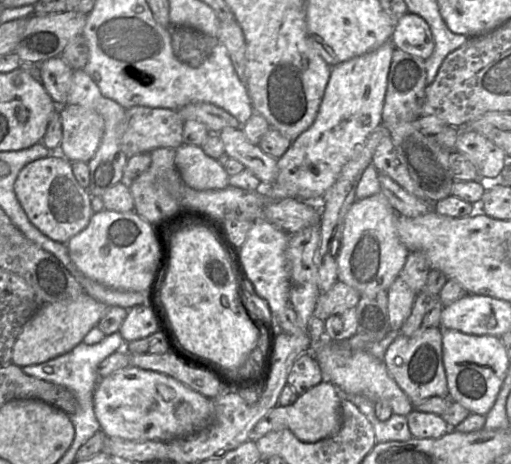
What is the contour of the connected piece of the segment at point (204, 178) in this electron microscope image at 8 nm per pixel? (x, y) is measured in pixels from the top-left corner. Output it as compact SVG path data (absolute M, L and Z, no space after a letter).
M182 144L175 150L175 166L187 186L195 190L220 190L229 186L230 176L217 159L204 153L201 146Z

